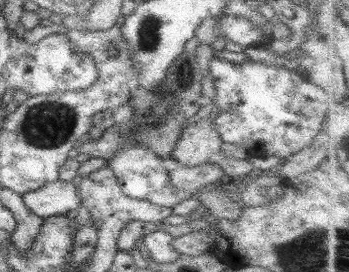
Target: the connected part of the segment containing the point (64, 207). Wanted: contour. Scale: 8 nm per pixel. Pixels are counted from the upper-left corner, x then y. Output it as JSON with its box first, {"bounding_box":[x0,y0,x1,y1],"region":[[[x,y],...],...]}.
{"bounding_box":[22,180,81,218],"region":[[[56,180],[22,195],[26,207],[42,218],[61,215],[78,209],[81,200],[71,181]]]}

